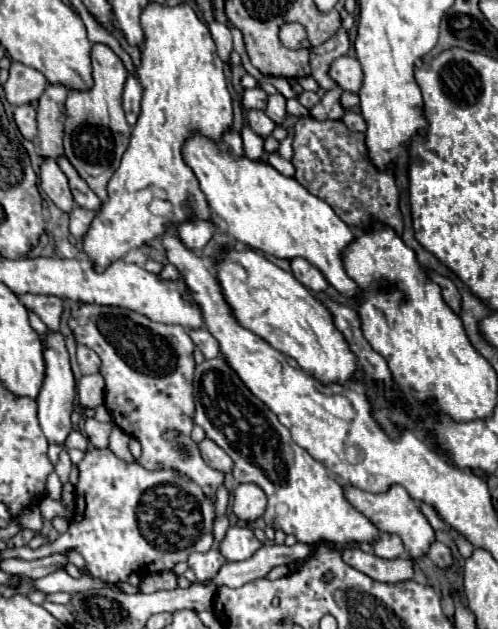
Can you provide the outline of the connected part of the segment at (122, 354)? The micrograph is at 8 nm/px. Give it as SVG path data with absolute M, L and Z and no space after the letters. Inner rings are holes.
M80 305L78 309L74 309L72 315L70 315L70 319L68 319L68 327L70 327L72 333L74 333L76 343L94 349L94 351L98 353L98 357L102 359L102 369L100 369L100 373L102 373L104 379L106 379L106 401L104 401L104 405L106 405L106 409L110 411L112 421L114 421L126 435L130 435L130 437L134 437L134 439L140 441L140 445L142 445L142 455L140 455L138 463L144 465L144 469L176 469L176 471L184 473L186 477L190 477L192 481L196 481L196 483L202 487L204 495L214 501L214 499L216 499L216 491L224 485L224 473L220 473L220 471L216 471L216 469L210 469L210 467L204 463L204 459L200 457L200 451L198 451L196 443L190 439L190 431L192 431L192 427L194 427L194 399L192 399L192 373L194 373L194 357L192 357L192 351L194 351L194 343L192 343L188 331L186 331L182 325L160 325L160 323L154 323L154 321L150 321L148 317L138 315L138 313L132 313L132 311L128 311L128 309L120 309L120 307L100 307L100 305ZM170 429L174 429L178 435L176 435L174 439L164 439L164 433L170 431ZM178 445L188 445L188 447L190 447L190 457L182 457L182 455L178 453Z

